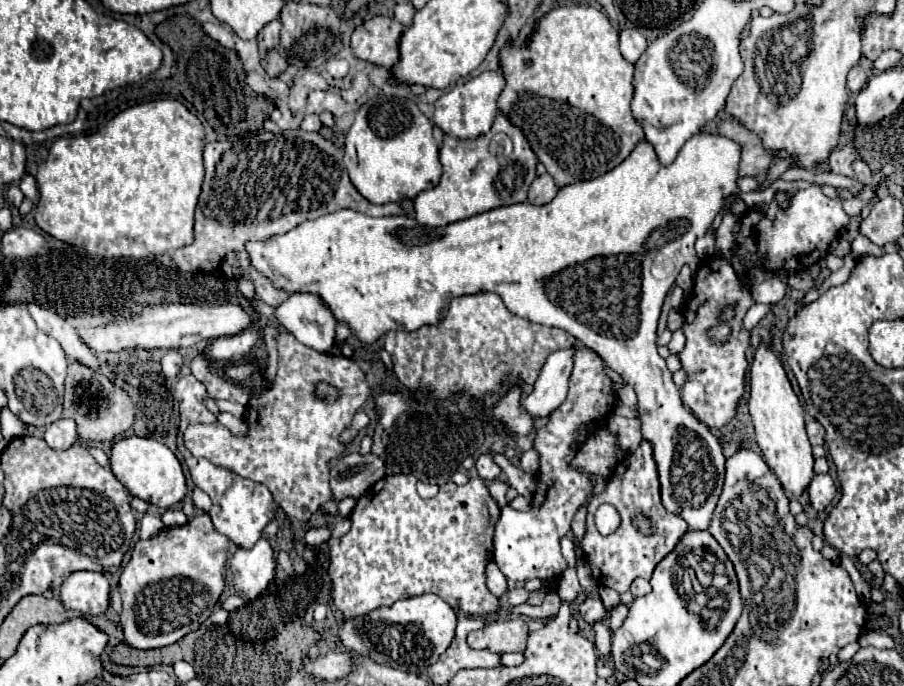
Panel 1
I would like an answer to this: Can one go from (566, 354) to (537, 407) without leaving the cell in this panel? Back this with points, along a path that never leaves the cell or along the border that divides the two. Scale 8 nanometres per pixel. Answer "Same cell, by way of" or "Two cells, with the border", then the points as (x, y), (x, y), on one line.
Same cell, by way of (553, 381), (547, 399)

